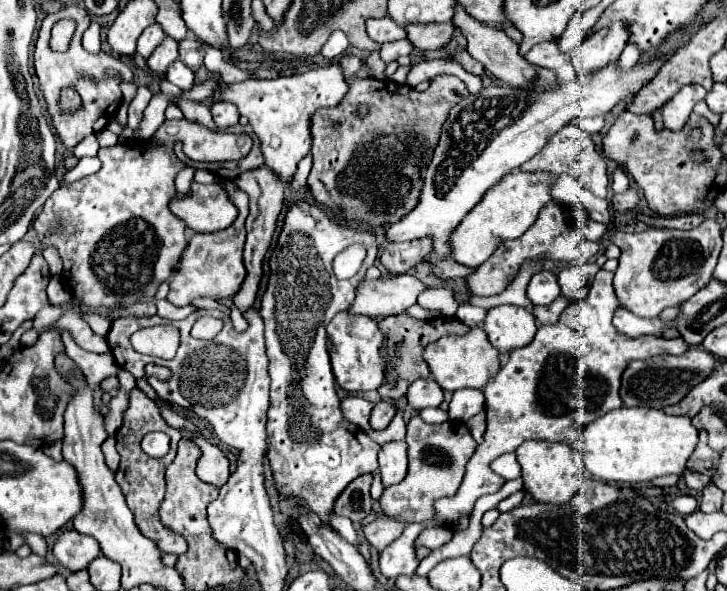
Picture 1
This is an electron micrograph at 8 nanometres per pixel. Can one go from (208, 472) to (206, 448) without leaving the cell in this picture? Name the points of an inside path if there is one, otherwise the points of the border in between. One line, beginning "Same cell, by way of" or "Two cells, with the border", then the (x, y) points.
Same cell, by way of (210, 460)

